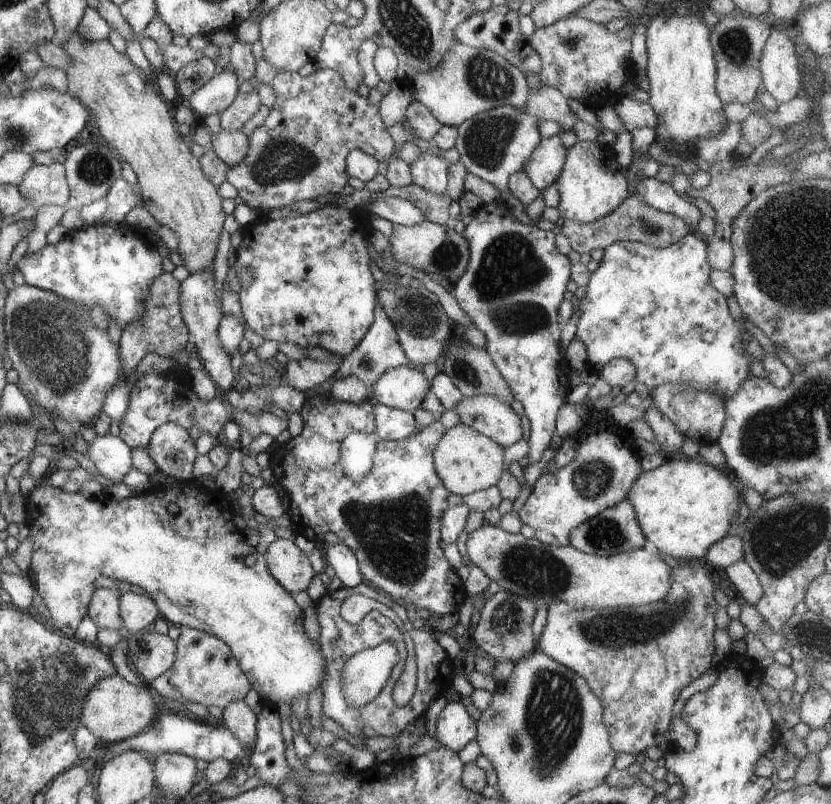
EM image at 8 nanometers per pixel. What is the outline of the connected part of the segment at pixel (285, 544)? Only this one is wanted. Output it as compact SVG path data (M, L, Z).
M277 538L264 555L268 571L290 595L306 591L315 576L309 555L292 540Z

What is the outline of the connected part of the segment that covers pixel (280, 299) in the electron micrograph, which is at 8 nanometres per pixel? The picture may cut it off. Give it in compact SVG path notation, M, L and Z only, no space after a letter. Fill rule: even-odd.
M326 204L304 216L287 216L270 220L261 217L242 228L242 242L235 250L236 262L228 270L226 288L238 295L247 327L265 340L294 343L298 347L321 347L324 351L346 356L364 339L374 321L378 304L378 288L370 267L368 253L373 215L362 210L346 210ZM242 266L252 270L252 284L244 288L238 282Z

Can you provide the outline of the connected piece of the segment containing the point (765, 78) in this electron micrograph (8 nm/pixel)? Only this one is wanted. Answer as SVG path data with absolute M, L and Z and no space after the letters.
M772 30L760 58L762 88L771 94L778 105L791 102L792 98L802 93L803 64L794 42L784 30Z

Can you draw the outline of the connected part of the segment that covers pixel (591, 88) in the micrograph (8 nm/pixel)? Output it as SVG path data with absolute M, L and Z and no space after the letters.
M569 15L550 26L538 28L529 40L542 62L541 84L560 90L566 99L580 100L586 107L599 109L608 102L616 104L627 96L624 84L634 81L631 39L636 24L637 21L630 18L622 30L612 33L606 25Z

